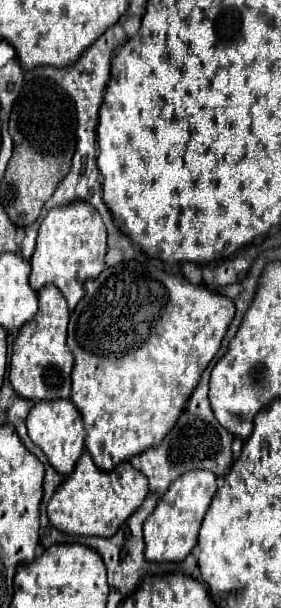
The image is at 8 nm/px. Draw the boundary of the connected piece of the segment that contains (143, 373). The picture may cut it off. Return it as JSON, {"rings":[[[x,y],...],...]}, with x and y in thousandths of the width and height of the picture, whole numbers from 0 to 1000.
{"rings":[[[456,429],[456,433],[427,433],[413,439],[377,439],[356,449],[356,456],[306,462],[306,488],[249,515],[249,535],[242,535],[242,571],[249,571],[256,584],[263,584],[249,660],[278,669],[285,683],[299,689],[299,702],[306,702],[299,732],[306,732],[313,745],[327,748],[327,755],[342,758],[349,771],[399,775],[413,765],[427,765],[441,758],[463,758],[477,748],[498,748],[520,738],[541,738],[541,735],[555,735],[555,732],[569,732],[584,725],[584,719],[605,712],[605,706],[619,702],[619,696],[648,683],[648,676],[662,669],[662,660],[676,656],[683,643],[698,640],[698,633],[712,627],[719,610],[740,604],[740,597],[776,581],[826,521],[833,521],[826,492],[811,492],[797,485],[776,485],[776,482],[754,482],[726,469],[690,469],[669,459],[648,459],[648,452],[591,452],[569,442],[505,436],[491,429]]]}

